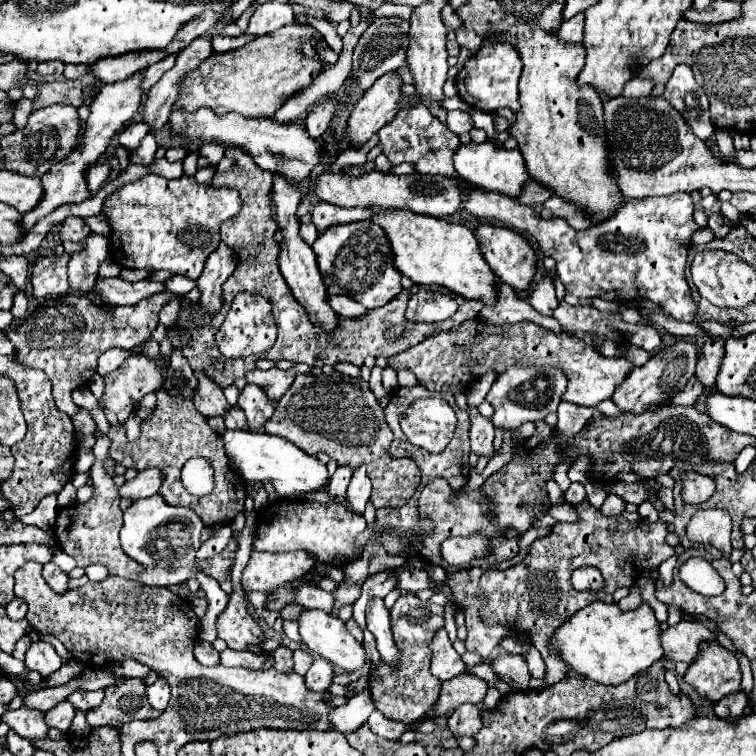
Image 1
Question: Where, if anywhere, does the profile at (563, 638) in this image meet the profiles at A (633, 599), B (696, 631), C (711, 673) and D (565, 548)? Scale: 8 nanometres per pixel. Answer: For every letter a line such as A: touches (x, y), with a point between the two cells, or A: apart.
A: touches (629, 609)
B: touches (661, 643)
C: apart
D: touches (568, 620)

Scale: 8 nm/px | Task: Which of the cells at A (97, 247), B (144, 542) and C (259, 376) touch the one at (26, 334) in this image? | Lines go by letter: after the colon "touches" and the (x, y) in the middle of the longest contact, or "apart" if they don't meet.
A: touches (79, 295)
B: apart
C: apart

